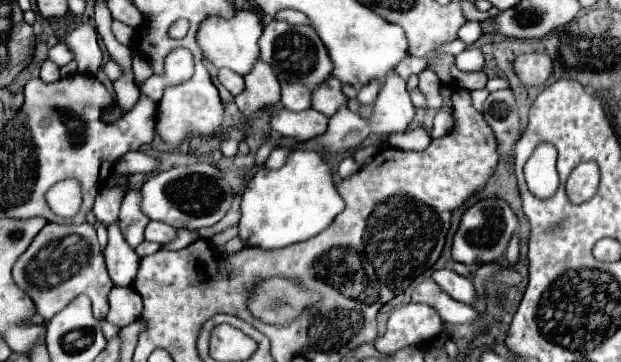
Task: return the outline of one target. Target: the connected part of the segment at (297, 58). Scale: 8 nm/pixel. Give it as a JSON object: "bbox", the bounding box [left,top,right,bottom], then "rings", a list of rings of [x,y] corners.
{"bbox":[258,19,332,89],"rings":[[[272,19],[264,27],[264,33],[262,33],[258,45],[260,45],[260,59],[266,61],[274,69],[274,73],[280,81],[298,81],[298,83],[306,85],[308,89],[314,89],[326,77],[330,77],[332,63],[330,63],[328,51],[322,45],[316,31],[308,25],[292,25],[286,21]]]}

